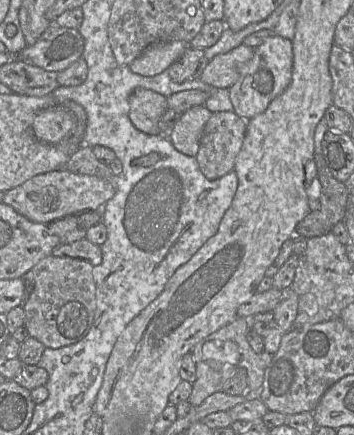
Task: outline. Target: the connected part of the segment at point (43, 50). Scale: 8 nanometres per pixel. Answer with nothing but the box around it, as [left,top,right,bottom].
[16,24,84,73]

